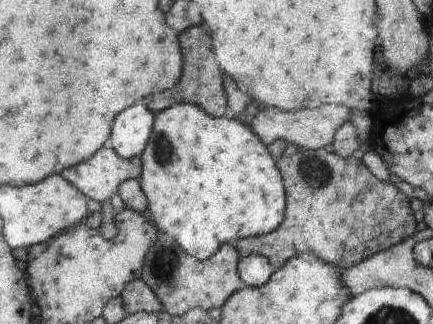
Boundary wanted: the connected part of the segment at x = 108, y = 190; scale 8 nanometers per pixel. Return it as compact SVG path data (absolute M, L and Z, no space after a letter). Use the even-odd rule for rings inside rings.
M111 146L98 149L88 161L71 166L62 172L62 178L73 183L86 198L103 203L108 201L130 179L139 179L142 173L140 158L125 159Z

